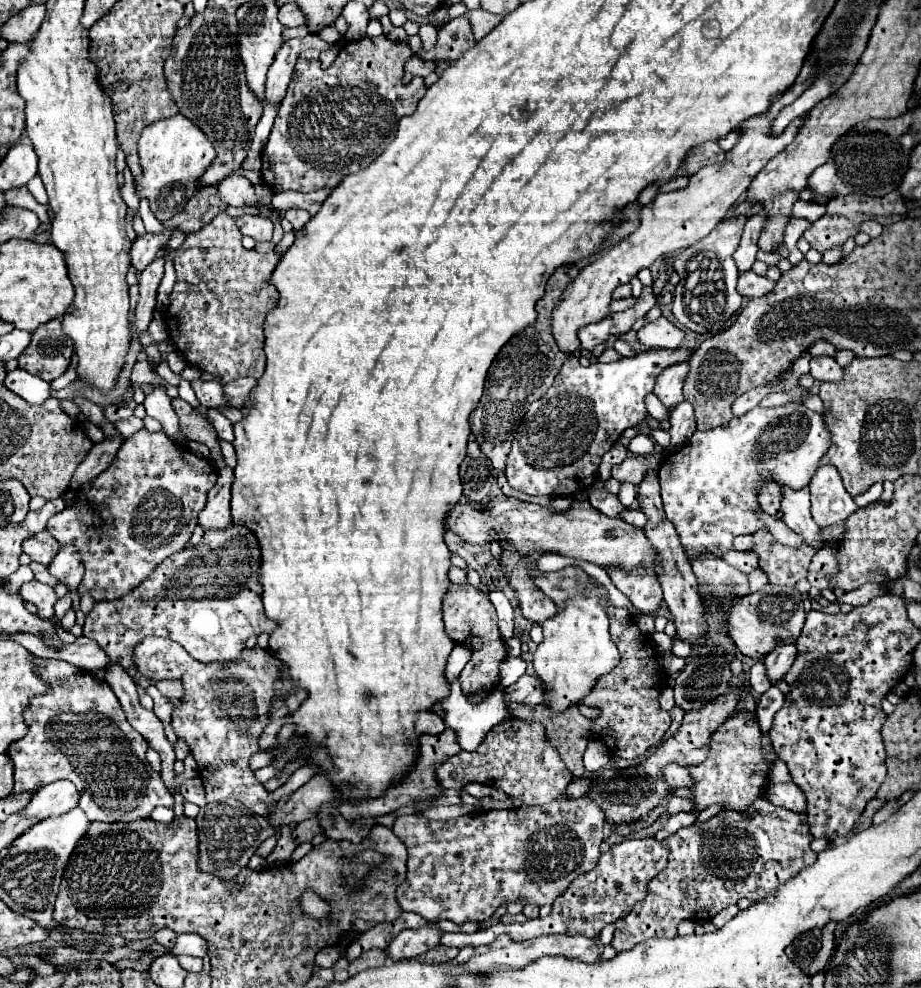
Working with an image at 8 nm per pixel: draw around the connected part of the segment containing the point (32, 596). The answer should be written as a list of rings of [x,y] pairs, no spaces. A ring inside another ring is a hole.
[[[30,581],[20,587],[20,593],[26,601],[38,607],[38,615],[42,619],[50,619],[54,615],[54,603],[58,601],[58,597],[50,585],[44,585],[40,581]]]

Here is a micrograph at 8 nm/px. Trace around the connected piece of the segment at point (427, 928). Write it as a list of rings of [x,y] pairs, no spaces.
[[[428,923],[428,925],[418,927],[418,929],[406,929],[386,947],[386,951],[388,951],[390,959],[394,959],[394,961],[420,957],[426,951],[440,945],[442,933],[444,931],[436,923]]]

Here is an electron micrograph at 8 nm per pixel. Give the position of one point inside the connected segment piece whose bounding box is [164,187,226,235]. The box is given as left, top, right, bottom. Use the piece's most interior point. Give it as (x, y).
(205, 205)

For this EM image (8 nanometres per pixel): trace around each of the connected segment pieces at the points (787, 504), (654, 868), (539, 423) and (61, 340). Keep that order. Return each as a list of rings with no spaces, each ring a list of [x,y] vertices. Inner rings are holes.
[[[784,487],[784,499],[782,499],[782,511],[784,511],[784,523],[802,537],[802,541],[814,549],[822,549],[826,545],[824,537],[820,535],[820,527],[814,525],[814,519],[810,515],[810,493],[808,487],[794,491]]]
[[[654,837],[624,841],[602,853],[598,865],[590,873],[582,873],[582,877],[576,877],[570,889],[562,897],[558,897],[558,901],[554,901],[552,913],[548,917],[544,919],[538,917],[534,921],[514,923],[514,925],[494,923],[476,933],[444,933],[442,945],[458,949],[462,949],[464,945],[478,947],[492,943],[502,933],[508,933],[514,941],[526,941],[538,935],[584,935],[594,939],[608,923],[616,923],[618,919],[626,917],[632,905],[646,897],[648,881],[656,877],[666,867],[666,863],[668,863],[668,851]]]
[[[650,349],[614,363],[580,365],[570,355],[544,397],[534,401],[524,415],[508,455],[508,483],[526,495],[572,497],[588,491],[596,477],[602,455],[618,443],[628,427],[646,419],[644,397],[652,393],[658,373],[666,365],[688,361],[690,349]]]
[[[52,319],[32,333],[30,345],[18,357],[18,365],[44,381],[54,381],[68,369],[72,349],[74,343],[62,331],[60,319]]]

